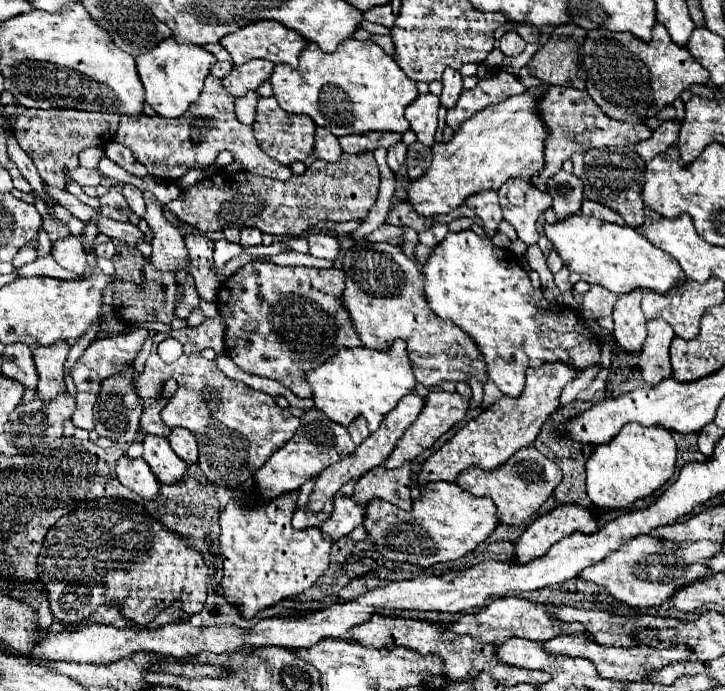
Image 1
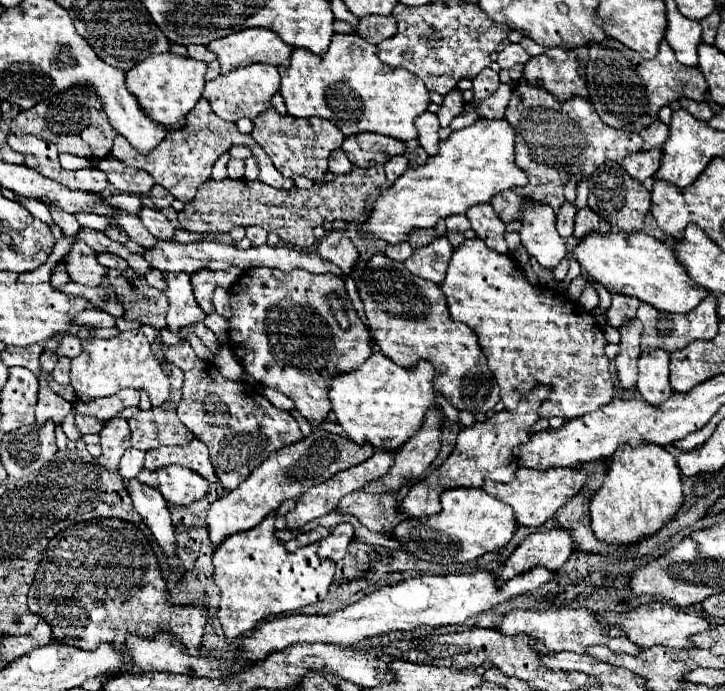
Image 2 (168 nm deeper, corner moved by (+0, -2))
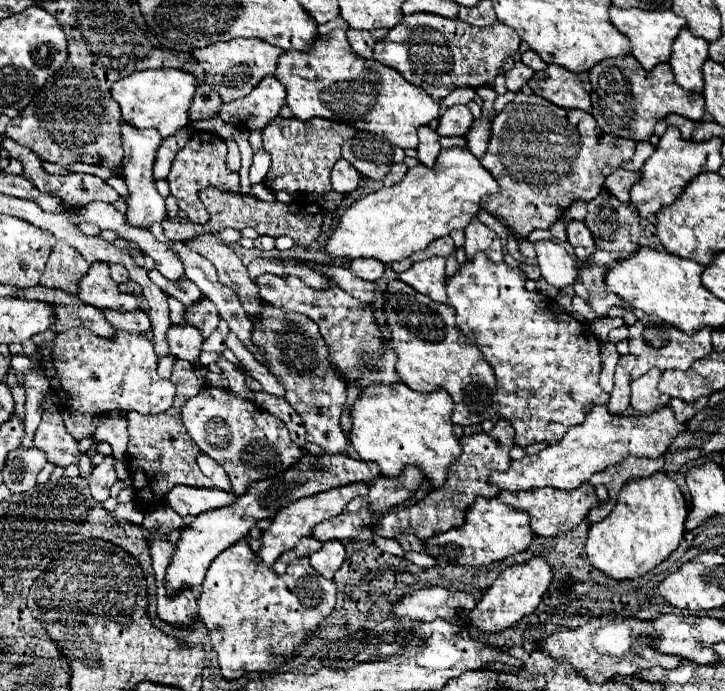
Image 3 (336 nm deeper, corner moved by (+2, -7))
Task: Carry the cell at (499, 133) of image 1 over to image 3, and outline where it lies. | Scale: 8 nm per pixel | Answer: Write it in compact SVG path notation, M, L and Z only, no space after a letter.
M464 146L464 148L442 148L436 164L432 168L418 164L410 168L400 184L390 188L382 188L378 192L362 196L350 208L346 208L338 220L336 230L328 236L326 254L334 258L376 258L384 264L394 260L404 260L410 254L424 250L432 240L450 234L452 230L462 230L468 222L478 214L480 200L488 194L498 194L500 186L496 178L480 164L480 160Z

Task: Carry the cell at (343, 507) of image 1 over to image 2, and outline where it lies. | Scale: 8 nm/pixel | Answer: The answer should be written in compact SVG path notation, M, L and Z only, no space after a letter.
M340 523L334 527L330 537L322 539L318 543L318 555L320 559L330 559L330 561L340 561L346 555L346 547L352 541L354 527L350 523Z

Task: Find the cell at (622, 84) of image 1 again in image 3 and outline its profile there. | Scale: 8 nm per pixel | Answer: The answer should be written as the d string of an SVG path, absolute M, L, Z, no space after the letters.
M616 56L598 62L590 70L592 84L592 116L598 126L614 136L630 138L634 142L650 140L654 134L654 124L668 114L676 112L690 120L702 120L704 98L702 94L684 90L670 68L668 62L658 64L652 70L644 70L632 56Z

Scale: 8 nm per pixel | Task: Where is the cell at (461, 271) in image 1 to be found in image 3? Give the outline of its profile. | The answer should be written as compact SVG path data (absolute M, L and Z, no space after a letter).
M478 252L476 258L466 260L460 270L448 278L446 294L448 304L456 308L456 326L472 344L480 348L488 364L496 374L496 394L498 402L506 408L500 408L500 416L510 420L516 430L514 442L528 446L534 442L546 440L548 444L560 442L564 432L584 422L586 406L608 404L608 394L600 390L600 340L590 332L586 322L576 320L566 314L552 298L542 296L540 292L528 292L524 288L526 276L520 268L508 268L504 262L492 262L484 252Z

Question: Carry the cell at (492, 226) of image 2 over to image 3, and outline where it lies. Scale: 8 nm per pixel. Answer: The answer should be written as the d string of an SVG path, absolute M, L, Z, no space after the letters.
M472 218L472 222L464 228L466 232L466 258L472 258L476 252L486 252L492 262L502 262L502 244L494 230L490 230L486 224L482 224L478 218Z

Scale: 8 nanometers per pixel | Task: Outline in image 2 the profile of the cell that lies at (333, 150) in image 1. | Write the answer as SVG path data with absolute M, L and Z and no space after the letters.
M340 149L330 155L330 167L328 167L330 173L334 173L334 175L344 175L344 173L350 173L352 167L354 167L354 165L352 165L350 159L346 157L346 153L342 153Z

